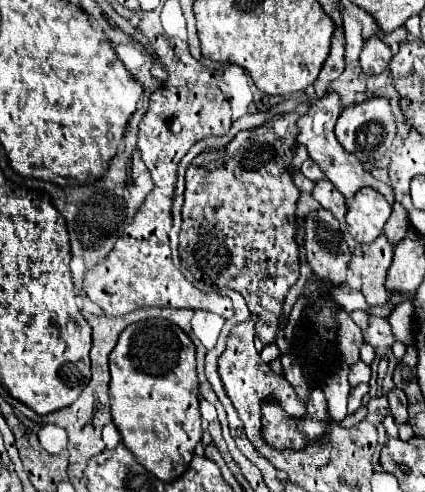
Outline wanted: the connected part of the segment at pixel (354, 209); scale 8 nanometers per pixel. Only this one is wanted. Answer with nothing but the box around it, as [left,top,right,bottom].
[347,187,391,243]

